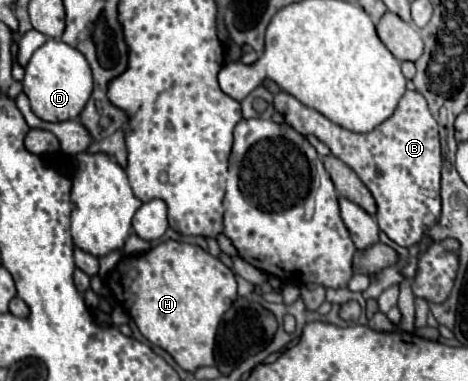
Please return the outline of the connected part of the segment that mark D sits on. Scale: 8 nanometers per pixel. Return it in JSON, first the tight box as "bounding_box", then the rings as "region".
{"bounding_box":[24,39,92,121],"region":[[[48,39],[38,47],[26,65],[24,93],[30,99],[34,113],[44,121],[68,121],[82,113],[92,93],[92,73],[86,57],[62,39]]]}

